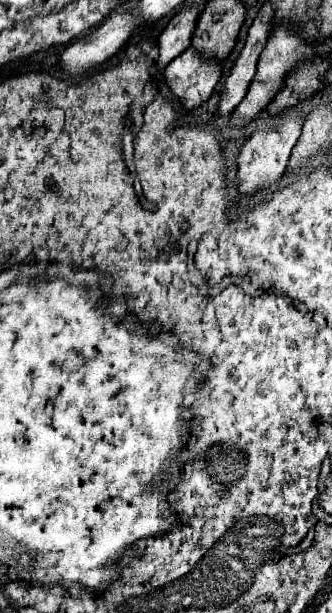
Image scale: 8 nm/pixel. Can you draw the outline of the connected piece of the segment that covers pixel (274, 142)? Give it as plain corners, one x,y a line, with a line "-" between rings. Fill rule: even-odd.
289,120
289,122
279,124
271,132
259,130
259,132
255,132
251,136
251,140
241,148
239,158
237,158
237,164
239,164
237,178
239,178
239,192
241,192
241,196
247,198
253,192
257,192
261,188
267,188
267,186
271,186
273,182
277,182
281,178
281,174
287,168
291,148
295,146
295,142
297,142
297,138
301,134
301,126
303,126
301,120

